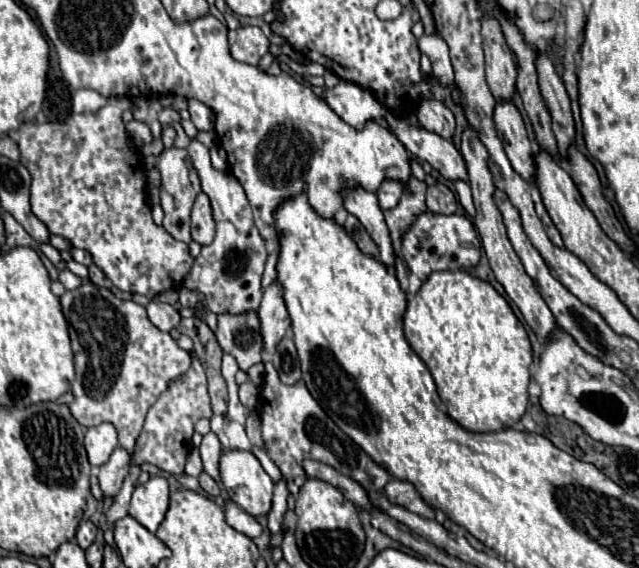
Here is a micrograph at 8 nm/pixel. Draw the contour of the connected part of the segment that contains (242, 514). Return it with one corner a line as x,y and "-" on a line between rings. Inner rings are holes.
226,501
226,507
224,509
226,509
226,523
232,529
248,535
250,539
254,539
254,537
258,537
262,533
262,525
252,515
248,515
246,511
242,511
236,503

